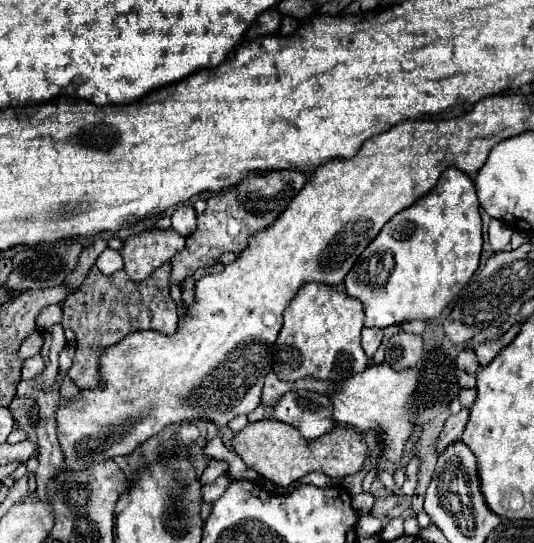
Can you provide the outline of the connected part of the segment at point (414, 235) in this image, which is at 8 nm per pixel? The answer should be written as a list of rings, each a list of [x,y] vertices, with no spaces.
[[[449,166],[425,198],[395,214],[361,252],[345,276],[345,294],[363,304],[367,328],[387,328],[405,320],[435,320],[479,268],[481,246],[475,184],[465,172]]]

